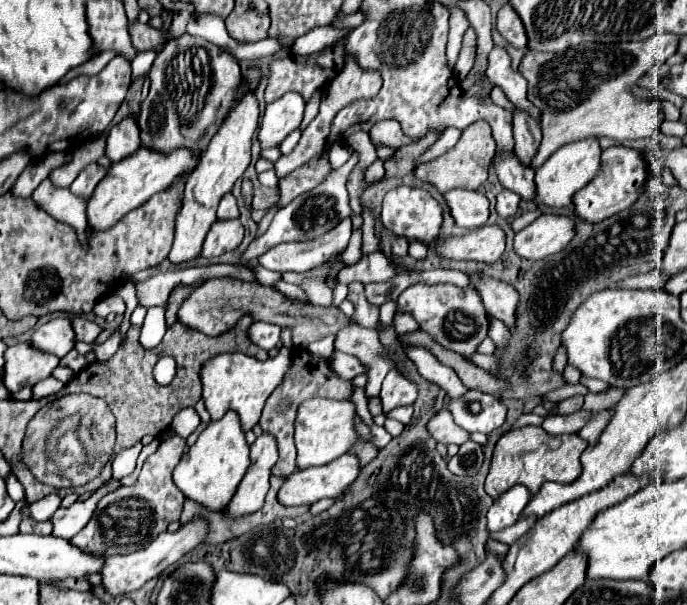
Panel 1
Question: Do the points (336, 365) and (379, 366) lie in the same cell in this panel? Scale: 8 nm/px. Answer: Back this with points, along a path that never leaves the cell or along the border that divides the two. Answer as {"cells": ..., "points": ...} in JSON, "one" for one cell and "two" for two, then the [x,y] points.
{"cells":"two","points":[[335,351],[341,351],[343,353],[347,353],[348,355],[354,355],[354,357],[357,357],[360,360],[360,362],[366,367],[365,374]]}

